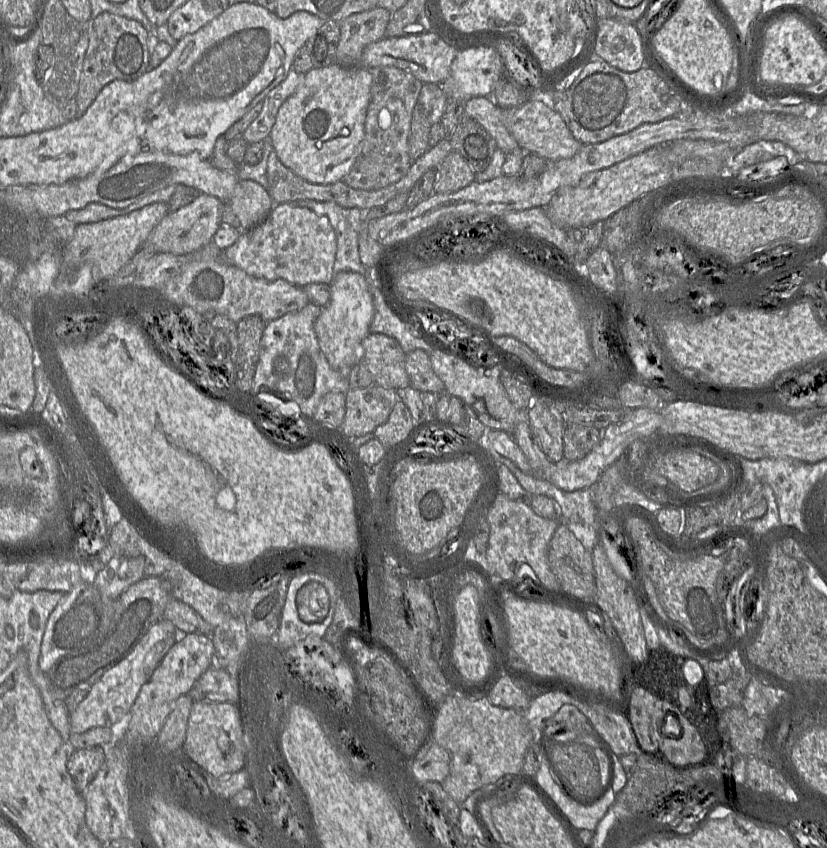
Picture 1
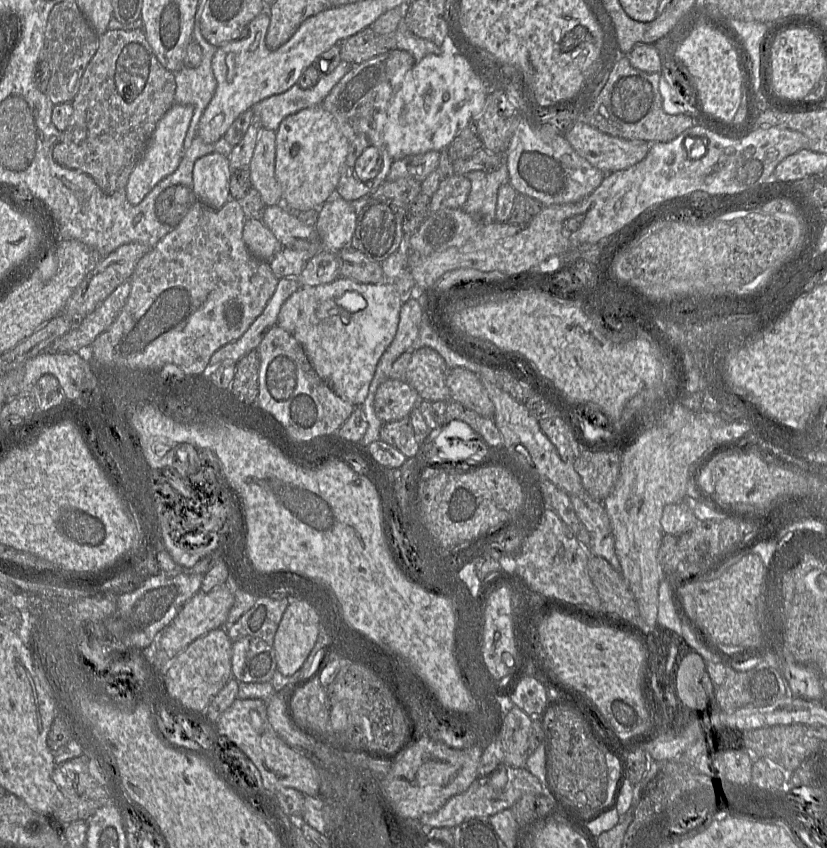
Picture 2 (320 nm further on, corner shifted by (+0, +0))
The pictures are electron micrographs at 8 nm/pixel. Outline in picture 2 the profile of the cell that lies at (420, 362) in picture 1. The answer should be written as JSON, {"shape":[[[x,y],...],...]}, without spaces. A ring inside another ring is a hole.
{"shape":[[[450,368],[446,385],[451,400],[483,417],[493,417],[494,405],[478,375],[465,368]]]}

